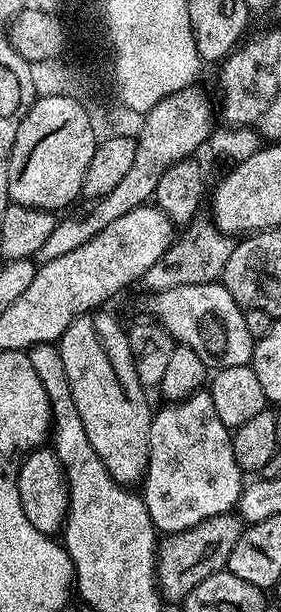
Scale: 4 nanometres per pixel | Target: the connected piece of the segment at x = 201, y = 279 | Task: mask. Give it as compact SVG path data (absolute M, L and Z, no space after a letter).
M198 218L185 229L182 237L171 243L170 249L147 270L141 278L143 285L147 284L150 290L163 292L172 286L196 286L197 284L213 284L221 277L224 266L232 254L235 241L227 233L218 229L217 224L209 219Z

